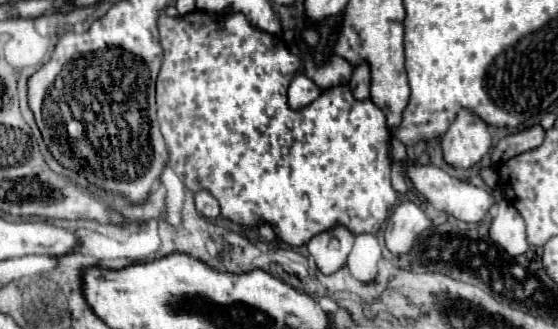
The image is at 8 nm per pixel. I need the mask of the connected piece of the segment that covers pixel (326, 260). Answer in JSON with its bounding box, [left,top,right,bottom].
[307,226,353,274]

